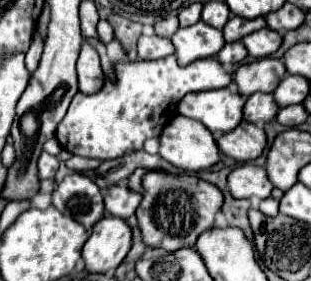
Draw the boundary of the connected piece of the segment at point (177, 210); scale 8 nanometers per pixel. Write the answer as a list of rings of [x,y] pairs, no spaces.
[[[135,171],[129,177],[131,189],[143,195],[137,207],[137,221],[143,233],[143,241],[149,247],[161,247],[165,251],[177,251],[193,247],[199,233],[215,227],[215,215],[223,207],[223,193],[215,185],[195,175],[171,175],[165,171]]]

